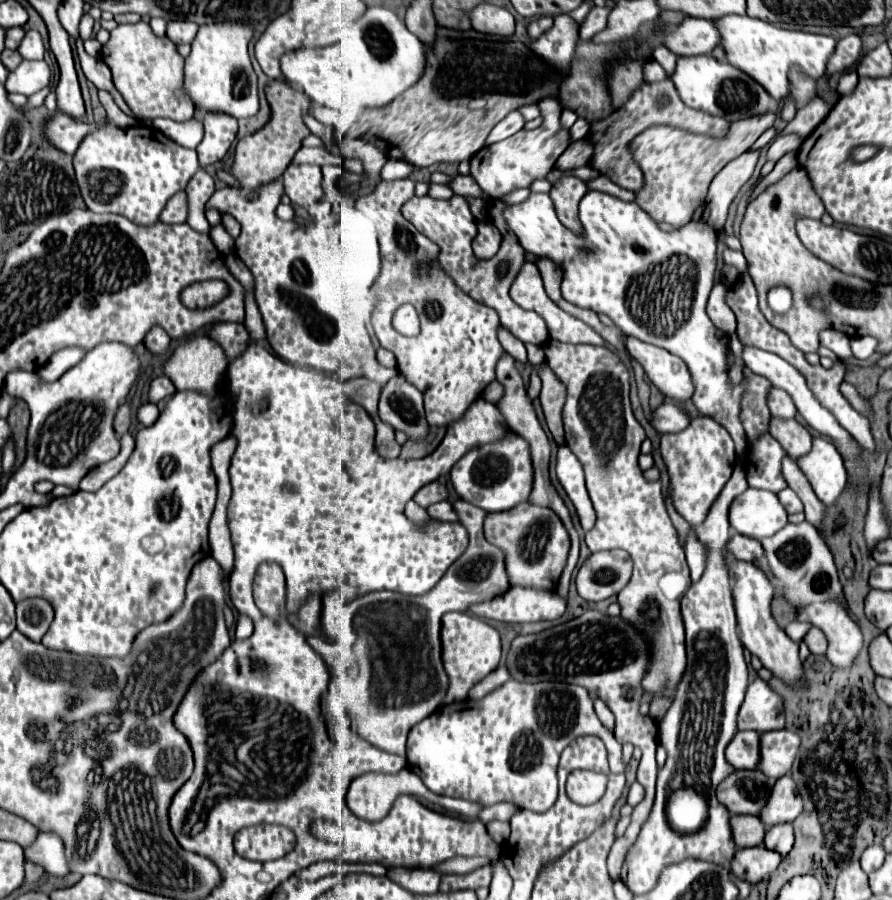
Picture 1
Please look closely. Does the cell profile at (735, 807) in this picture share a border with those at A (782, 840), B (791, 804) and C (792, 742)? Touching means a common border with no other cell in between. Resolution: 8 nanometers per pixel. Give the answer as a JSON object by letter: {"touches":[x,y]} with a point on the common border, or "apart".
{"A":"apart","B":{"touches":[767,798]},"C":{"touches":[764,774]}}

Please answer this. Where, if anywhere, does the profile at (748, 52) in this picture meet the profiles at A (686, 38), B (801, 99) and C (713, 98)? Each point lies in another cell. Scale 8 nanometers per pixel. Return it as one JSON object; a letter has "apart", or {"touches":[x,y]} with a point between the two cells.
{"A":{"touches":[716,30]},"B":{"touches":[802,72]},"C":{"touches":[754,80]}}

